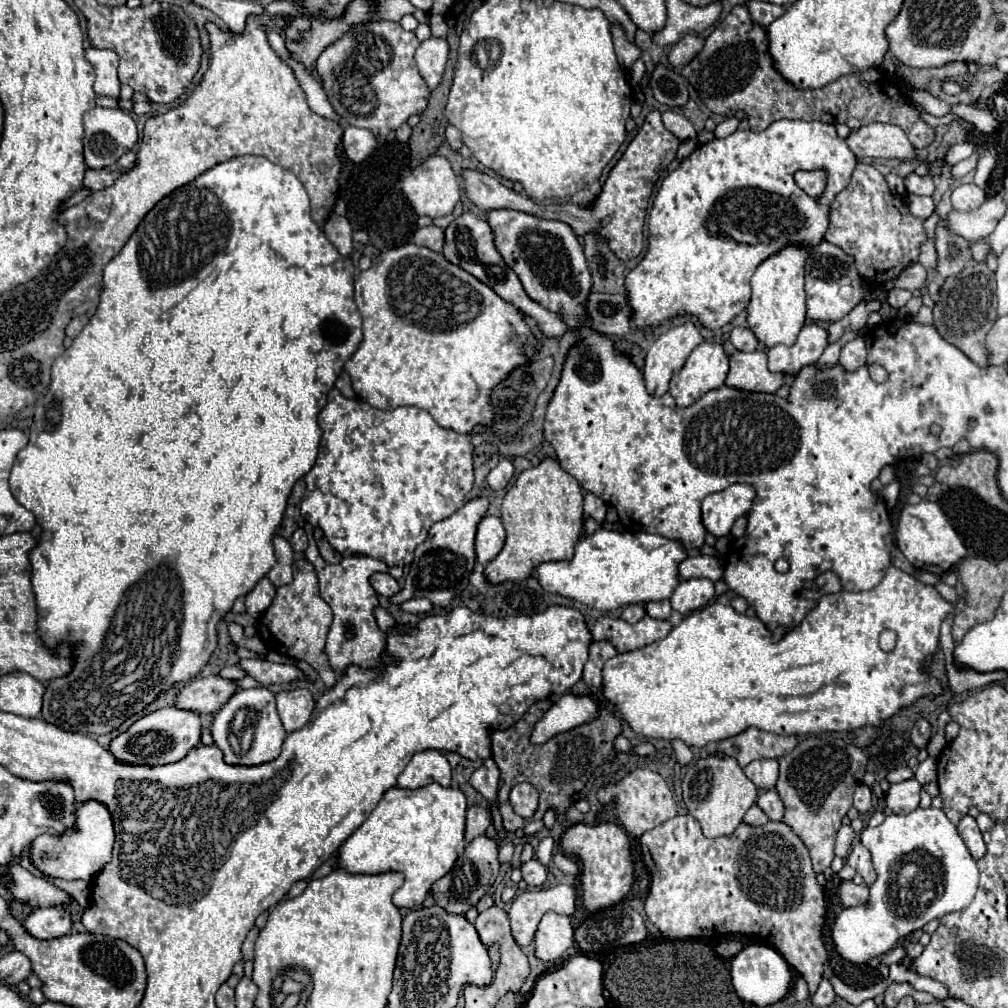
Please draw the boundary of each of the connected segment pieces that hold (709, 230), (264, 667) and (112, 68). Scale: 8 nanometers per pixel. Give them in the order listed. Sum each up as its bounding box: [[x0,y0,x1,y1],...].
[[626,120,856,330],[240,658,306,686],[86,48,120,96]]

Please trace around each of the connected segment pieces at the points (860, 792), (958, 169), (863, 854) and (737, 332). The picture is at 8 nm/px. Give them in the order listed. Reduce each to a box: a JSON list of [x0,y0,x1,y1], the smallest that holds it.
[[854,784,872,814],[950,152,978,178],[846,842,876,886],[730,328,758,352]]

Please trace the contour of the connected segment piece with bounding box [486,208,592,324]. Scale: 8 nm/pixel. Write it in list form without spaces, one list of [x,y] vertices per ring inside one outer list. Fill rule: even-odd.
[[[508,208],[490,210],[486,220],[494,232],[496,250],[518,274],[528,296],[544,308],[568,316],[568,324],[576,324],[576,312],[580,312],[580,304],[588,298],[592,278],[582,244],[578,242],[574,230],[560,220],[544,220]]]

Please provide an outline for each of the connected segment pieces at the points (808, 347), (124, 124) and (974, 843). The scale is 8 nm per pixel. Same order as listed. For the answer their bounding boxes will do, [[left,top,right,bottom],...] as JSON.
[[768,324,828,374],[84,108,138,168],[958,816,986,860]]

